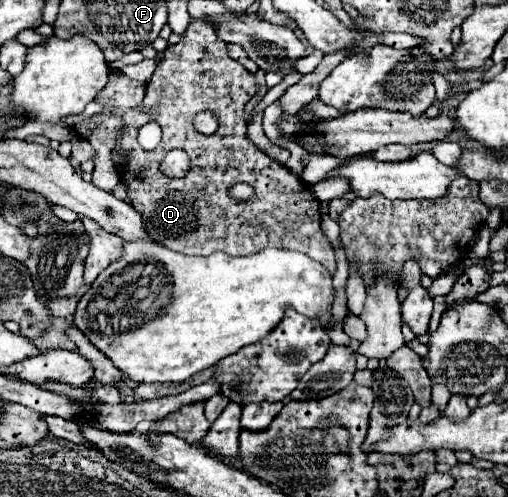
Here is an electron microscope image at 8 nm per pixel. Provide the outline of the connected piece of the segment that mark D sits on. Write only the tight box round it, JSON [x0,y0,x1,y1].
[117,20,337,274]

